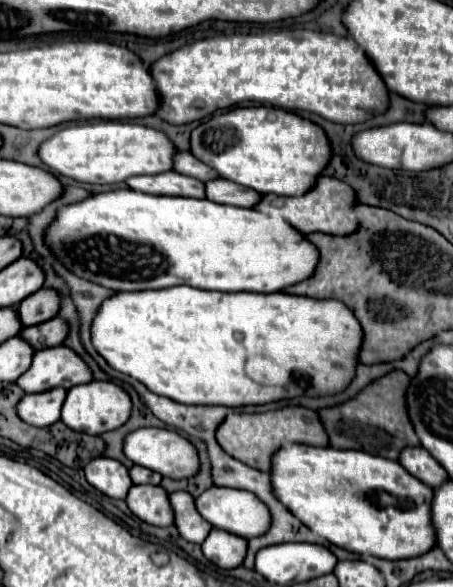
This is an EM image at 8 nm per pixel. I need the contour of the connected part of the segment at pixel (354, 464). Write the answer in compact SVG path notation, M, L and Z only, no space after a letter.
M289 444L273 452L271 458L271 488L275 498L293 512L293 516L305 524L311 532L323 536L331 544L345 548L355 554L377 556L377 558L415 558L435 546L435 534L431 528L431 488L421 480L413 478L405 468L381 456L373 456L361 450L337 450L317 448L307 444Z

